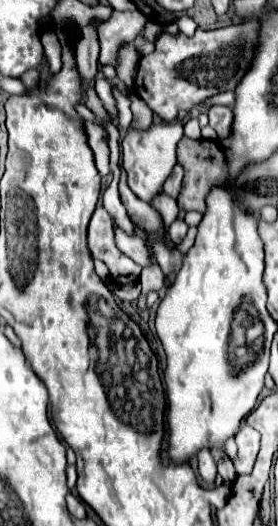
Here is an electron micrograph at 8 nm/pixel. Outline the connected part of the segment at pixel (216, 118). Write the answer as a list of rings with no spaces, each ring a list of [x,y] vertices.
[[[211,106],[209,108],[209,126],[217,132],[219,140],[229,136],[231,124],[233,124],[233,110],[229,106]]]

